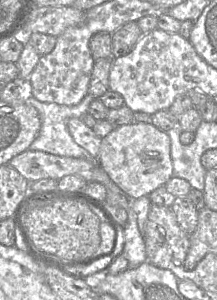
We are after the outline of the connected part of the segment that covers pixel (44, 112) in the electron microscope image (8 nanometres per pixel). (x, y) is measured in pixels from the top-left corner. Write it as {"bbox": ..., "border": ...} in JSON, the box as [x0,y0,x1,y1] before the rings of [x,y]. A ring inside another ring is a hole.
{"bbox":[26,93,94,158],"border":[[[88,93],[78,104],[66,106],[40,102],[33,96],[29,98],[26,102],[38,111],[41,127],[28,150],[43,151],[64,157],[92,158],[84,148],[73,140],[67,123],[70,118],[81,118],[87,113],[89,105],[94,99]]]}

